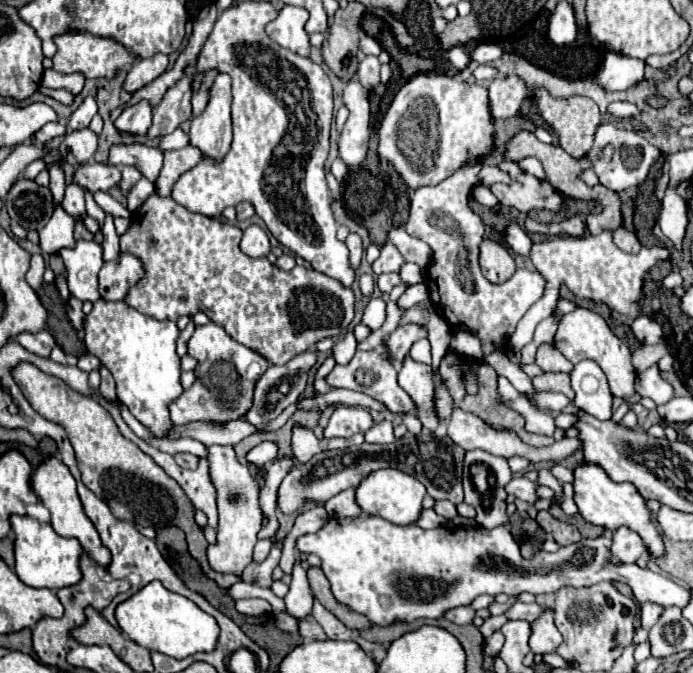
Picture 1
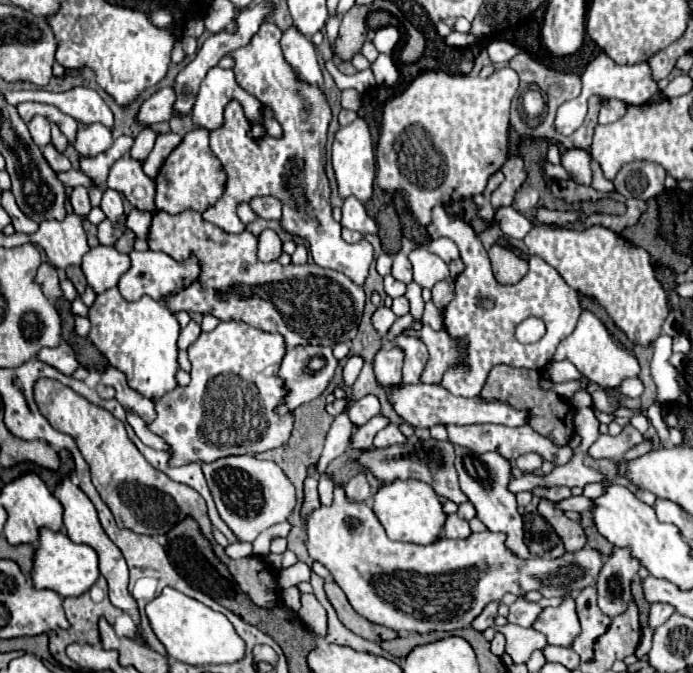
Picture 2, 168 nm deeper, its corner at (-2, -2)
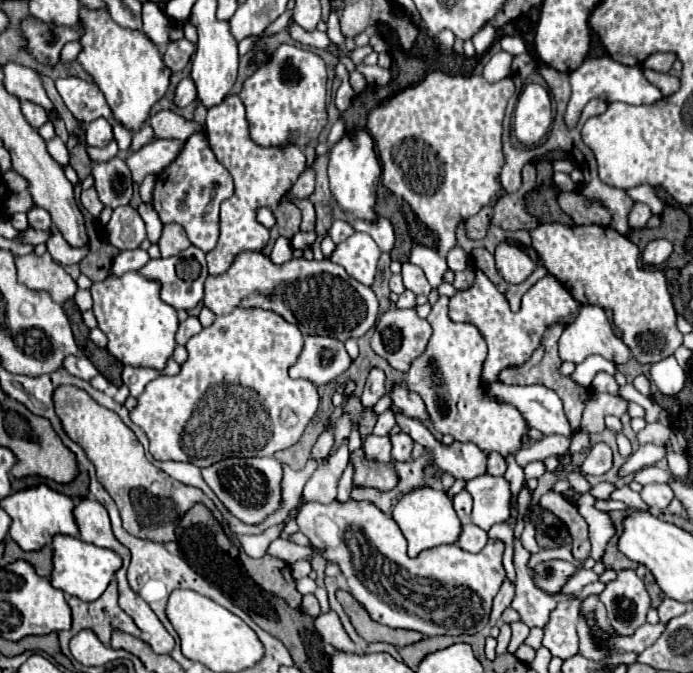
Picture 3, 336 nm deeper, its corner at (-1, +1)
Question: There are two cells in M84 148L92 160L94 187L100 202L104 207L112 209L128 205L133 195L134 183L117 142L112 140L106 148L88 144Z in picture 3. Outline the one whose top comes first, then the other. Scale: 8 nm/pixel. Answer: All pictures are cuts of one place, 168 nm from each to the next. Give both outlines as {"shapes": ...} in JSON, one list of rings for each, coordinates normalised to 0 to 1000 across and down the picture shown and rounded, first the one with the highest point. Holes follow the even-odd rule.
{"shapes":[[[[166,208],[157,211],[157,215],[153,220],[139,220],[127,214],[123,215],[121,220],[124,223],[124,229],[128,230],[128,235],[133,238],[133,241],[154,241],[173,229],[172,218]]],[[[172,229],[154,241],[133,241],[136,278],[150,308],[166,311],[188,302],[193,272],[179,233]]]]}

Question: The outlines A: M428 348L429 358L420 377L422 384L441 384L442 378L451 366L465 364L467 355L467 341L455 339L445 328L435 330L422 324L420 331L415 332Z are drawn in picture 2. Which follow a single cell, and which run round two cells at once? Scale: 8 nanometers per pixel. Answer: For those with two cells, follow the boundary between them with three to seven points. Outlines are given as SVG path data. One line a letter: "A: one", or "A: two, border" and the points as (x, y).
A: one

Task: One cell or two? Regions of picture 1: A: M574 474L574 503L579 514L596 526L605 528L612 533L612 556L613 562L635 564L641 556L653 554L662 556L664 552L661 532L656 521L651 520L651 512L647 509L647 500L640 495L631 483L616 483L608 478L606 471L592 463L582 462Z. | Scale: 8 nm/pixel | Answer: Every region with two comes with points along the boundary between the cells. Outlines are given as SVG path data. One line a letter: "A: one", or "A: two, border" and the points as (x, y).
A: two, border (612, 533), (621, 525), (625, 525), (640, 537), (647, 552)

